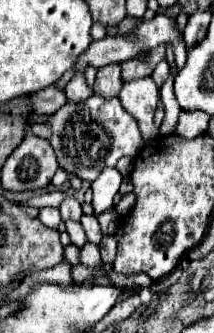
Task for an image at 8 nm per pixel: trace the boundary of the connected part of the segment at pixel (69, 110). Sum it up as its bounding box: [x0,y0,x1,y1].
[46,95,144,181]

